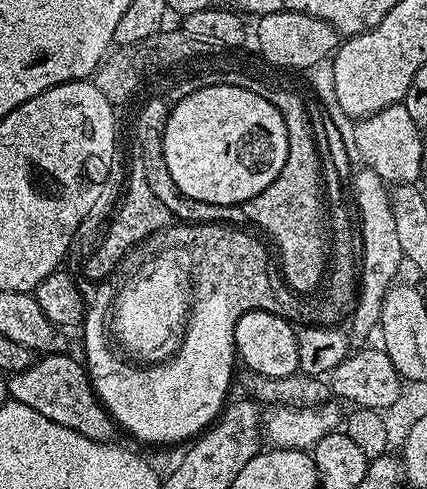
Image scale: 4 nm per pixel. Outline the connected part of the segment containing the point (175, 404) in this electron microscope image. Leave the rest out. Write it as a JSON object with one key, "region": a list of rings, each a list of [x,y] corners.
{"region":[[[213,226],[208,229],[209,245],[205,248],[206,269],[212,270],[217,276],[213,280],[213,288],[198,295],[191,304],[191,315],[185,329],[185,341],[181,349],[162,363],[152,366],[138,366],[136,363],[124,364],[113,353],[107,335],[107,313],[111,307],[111,296],[104,287],[100,287],[93,296],[85,299],[85,356],[83,363],[89,373],[95,394],[101,399],[101,405],[109,411],[110,416],[118,425],[121,424],[137,440],[145,444],[181,444],[192,441],[201,435],[226,407],[229,396],[229,383],[233,380],[233,360],[235,362],[235,326],[239,318],[248,312],[259,312],[257,304],[265,304],[265,294],[241,294],[241,230]]]}

